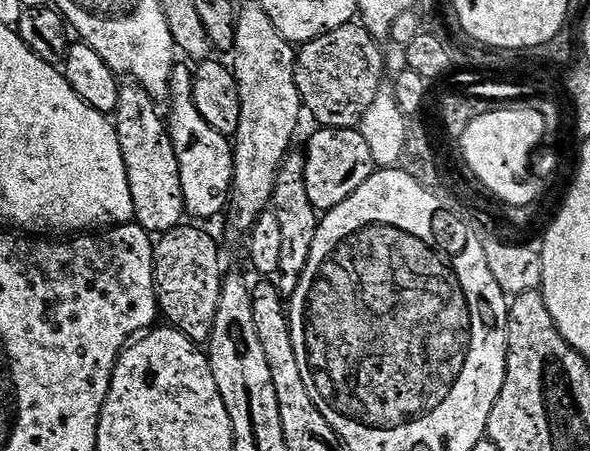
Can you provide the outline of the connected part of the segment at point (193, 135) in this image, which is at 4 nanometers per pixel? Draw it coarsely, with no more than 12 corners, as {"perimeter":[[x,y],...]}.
{"perimeter":[[194,72],[170,75],[169,133],[185,211],[212,218],[229,205],[233,147],[201,116]]}

